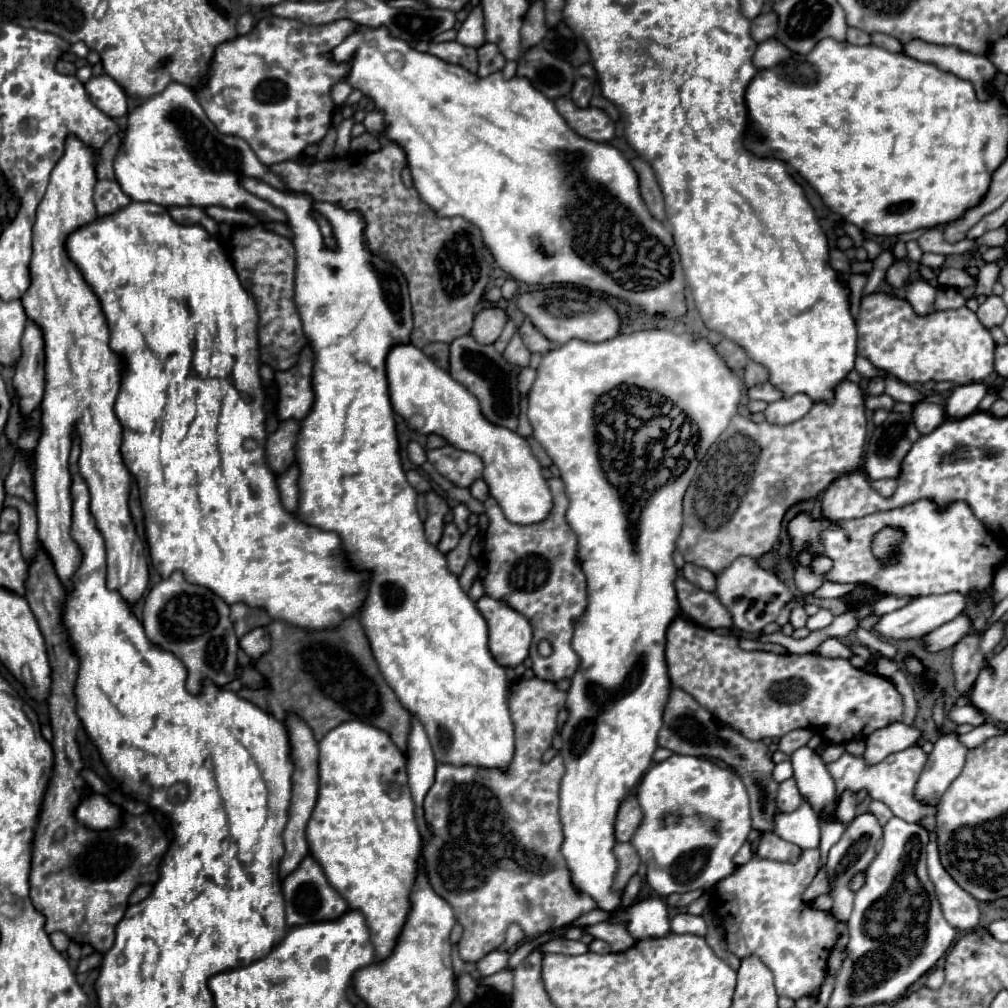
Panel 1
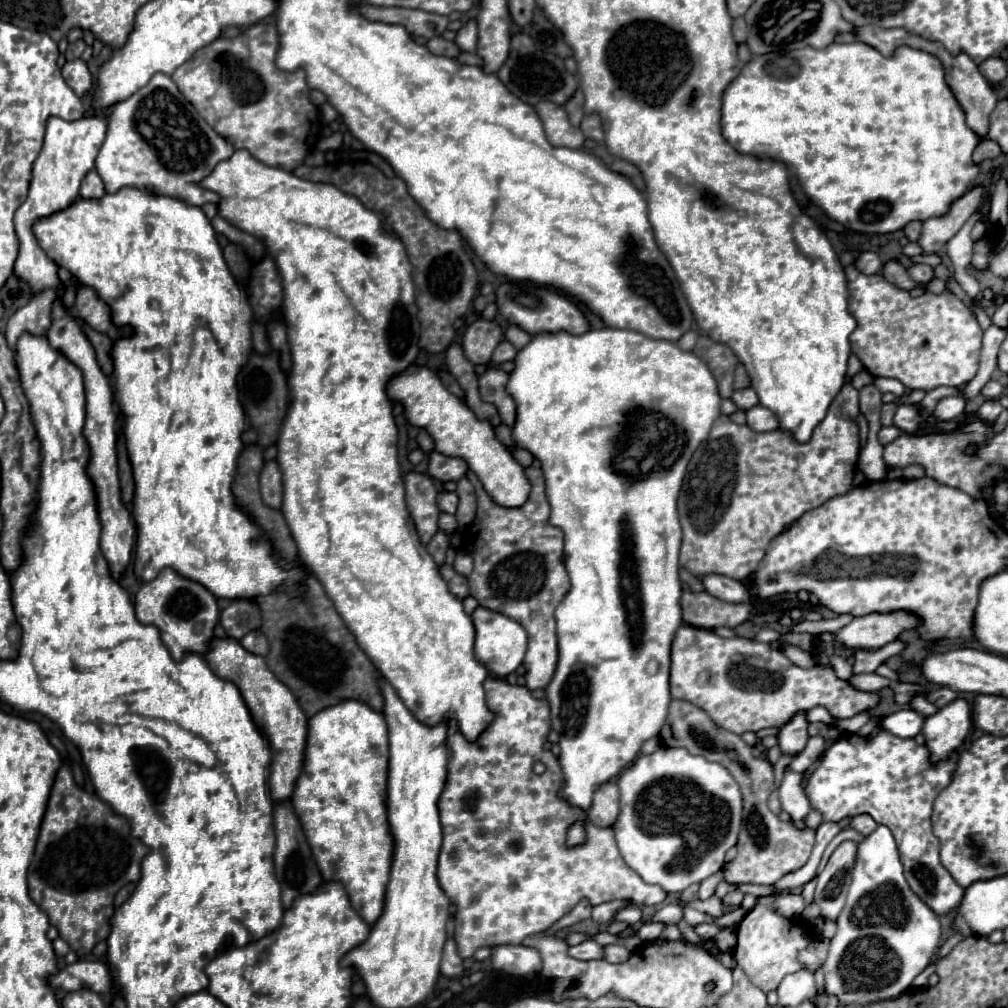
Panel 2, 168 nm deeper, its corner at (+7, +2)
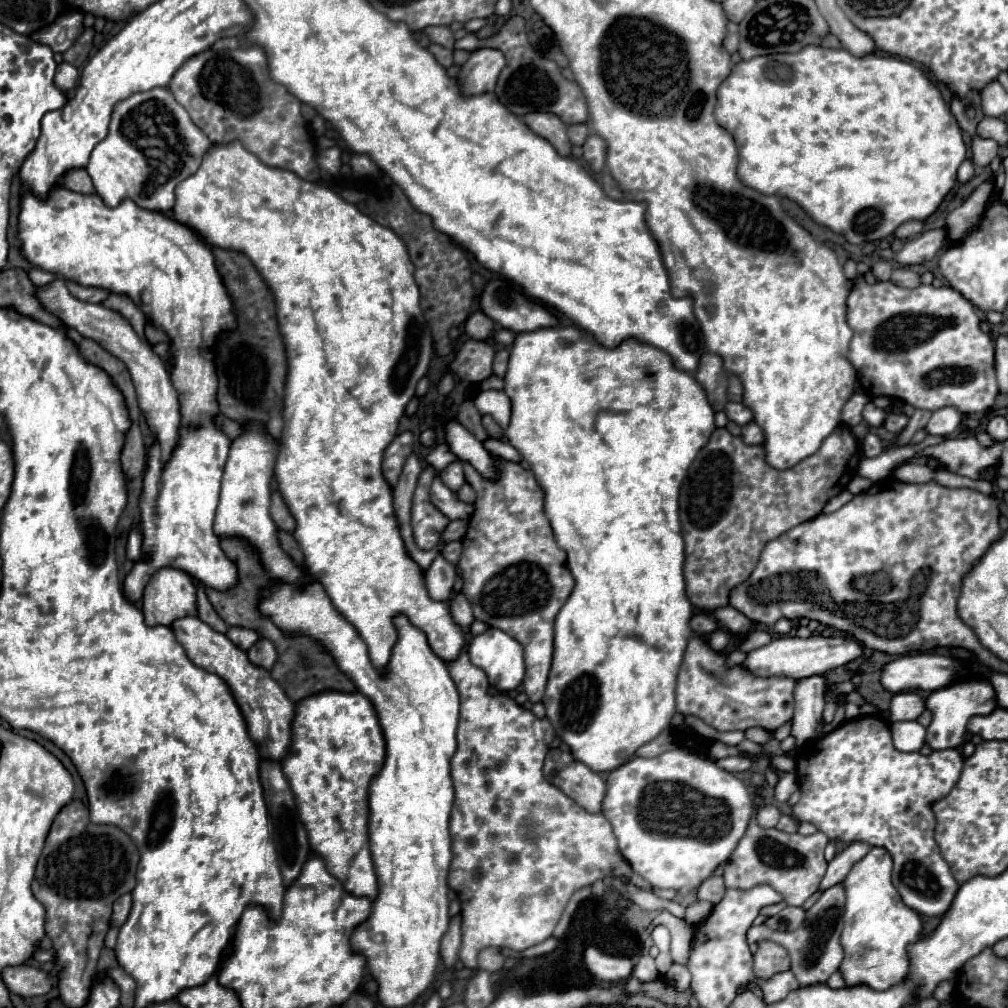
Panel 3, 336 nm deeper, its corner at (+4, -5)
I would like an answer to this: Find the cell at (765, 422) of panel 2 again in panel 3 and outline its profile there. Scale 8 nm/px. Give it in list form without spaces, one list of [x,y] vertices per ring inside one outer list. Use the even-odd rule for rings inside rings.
[[[755,421],[743,425],[743,433],[741,433],[741,437],[743,437],[743,441],[745,441],[747,445],[759,445],[759,443],[765,441],[763,429],[761,429]]]

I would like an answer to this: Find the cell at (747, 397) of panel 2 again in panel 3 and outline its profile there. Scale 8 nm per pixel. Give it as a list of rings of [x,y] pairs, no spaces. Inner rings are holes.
[[[727,403],[725,405],[725,413],[727,413],[727,417],[731,421],[735,421],[739,425],[745,425],[745,423],[749,423],[753,419],[751,409],[747,405],[743,405],[743,403]]]

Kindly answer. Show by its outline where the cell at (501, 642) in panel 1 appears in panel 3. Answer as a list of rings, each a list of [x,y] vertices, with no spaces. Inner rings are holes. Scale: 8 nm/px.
[[[495,627],[475,635],[467,653],[471,663],[487,673],[491,687],[497,691],[515,689],[525,675],[523,645]]]

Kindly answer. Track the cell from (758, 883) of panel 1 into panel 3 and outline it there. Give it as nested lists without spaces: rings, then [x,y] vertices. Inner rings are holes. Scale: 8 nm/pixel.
[[[769,939],[757,943],[757,951],[753,953],[753,973],[757,979],[771,979],[773,975],[789,969],[791,969],[791,959],[785,947],[779,947]]]

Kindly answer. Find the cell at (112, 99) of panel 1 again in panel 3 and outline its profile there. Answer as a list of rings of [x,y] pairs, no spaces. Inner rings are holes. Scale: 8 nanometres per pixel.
[[[61,63],[55,73],[55,85],[65,93],[71,93],[79,83],[79,69],[71,63]]]

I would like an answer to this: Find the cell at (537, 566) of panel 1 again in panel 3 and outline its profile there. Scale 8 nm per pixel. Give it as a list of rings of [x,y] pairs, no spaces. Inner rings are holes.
[[[497,459],[497,465],[501,467],[501,479],[491,483],[469,463],[463,463],[465,481],[477,493],[459,563],[463,593],[473,607],[475,619],[519,639],[527,665],[525,693],[531,703],[537,703],[543,699],[553,659],[553,621],[573,589],[573,575],[565,565],[567,555],[555,543],[543,513],[545,495],[535,475],[519,463]]]

